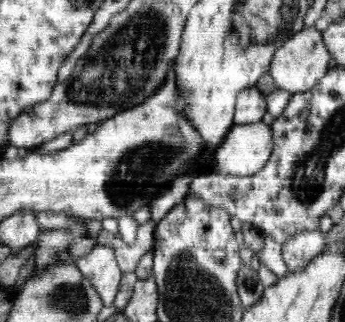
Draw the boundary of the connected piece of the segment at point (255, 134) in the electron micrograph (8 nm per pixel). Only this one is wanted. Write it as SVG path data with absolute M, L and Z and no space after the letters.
M262 120L253 124L234 124L225 140L212 151L210 166L225 175L253 176L267 164L272 150L271 125Z

